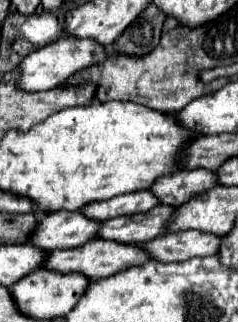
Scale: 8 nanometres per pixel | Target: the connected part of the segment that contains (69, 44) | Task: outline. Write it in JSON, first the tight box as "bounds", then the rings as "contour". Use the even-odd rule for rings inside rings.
{"bounds":[18,36,108,92],"contour":[[[64,36],[64,38],[40,48],[40,50],[28,54],[20,62],[20,70],[22,70],[22,76],[18,78],[20,88],[24,88],[28,92],[56,88],[58,84],[68,80],[68,76],[72,76],[84,68],[90,68],[92,64],[100,64],[100,60],[104,60],[104,56],[108,56],[106,48],[100,48],[100,44],[96,44],[94,40],[80,40],[74,36]]]}

